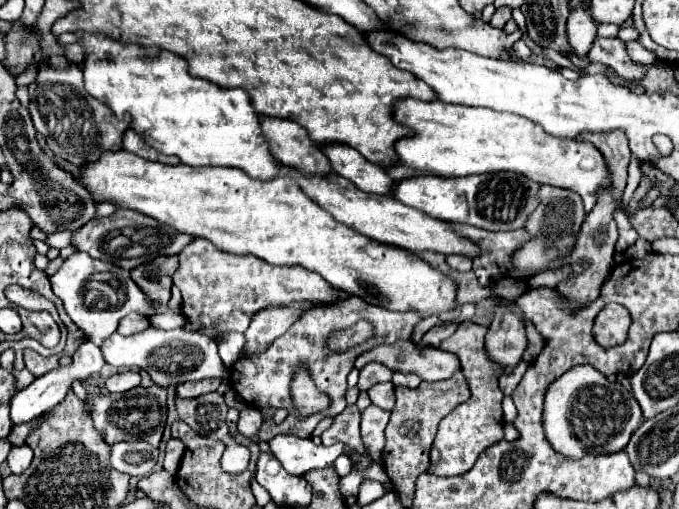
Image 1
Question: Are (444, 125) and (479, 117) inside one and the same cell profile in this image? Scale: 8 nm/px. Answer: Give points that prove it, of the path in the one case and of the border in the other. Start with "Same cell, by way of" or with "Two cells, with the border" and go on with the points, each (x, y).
Same cell, by way of (460, 130)

